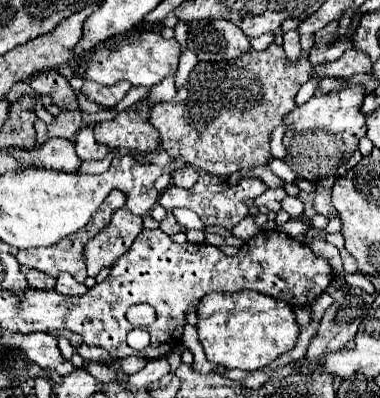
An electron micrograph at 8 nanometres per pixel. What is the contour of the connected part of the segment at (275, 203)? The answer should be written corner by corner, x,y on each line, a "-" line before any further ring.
278,187
278,189
268,189
266,193
262,193
260,197
254,199
254,205
256,205
256,207
264,205
264,207
268,207
270,211
278,213
278,211
280,211
280,201
284,199
284,195
286,195
286,191
284,191
282,187

